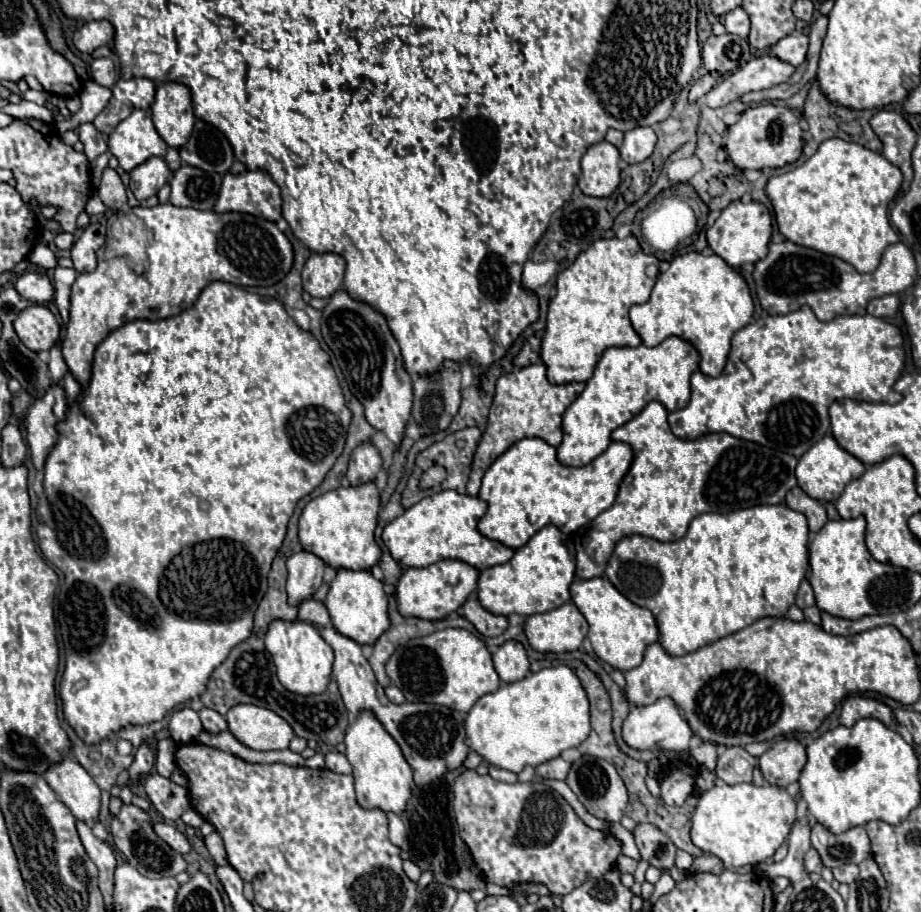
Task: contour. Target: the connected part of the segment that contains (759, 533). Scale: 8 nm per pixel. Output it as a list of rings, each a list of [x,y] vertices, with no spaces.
[[[761,504],[761,506],[751,506],[751,508],[743,508],[743,510],[735,510],[735,512],[725,512],[725,514],[719,514],[719,512],[707,512],[707,514],[699,514],[687,534],[677,540],[677,542],[659,542],[659,540],[653,540],[653,538],[647,538],[647,536],[641,536],[641,534],[631,534],[631,536],[625,536],[617,542],[609,562],[607,562],[607,568],[605,568],[605,576],[609,578],[609,582],[625,596],[629,598],[633,604],[637,606],[643,606],[643,608],[649,608],[655,618],[657,618],[657,624],[659,624],[659,634],[661,634],[661,644],[663,648],[667,648],[667,652],[671,652],[671,656],[683,656],[687,652],[695,652],[723,636],[729,636],[733,632],[739,632],[743,630],[745,626],[753,624],[755,620],[763,618],[763,616],[785,616],[787,614],[787,608],[795,602],[795,594],[797,594],[797,588],[799,588],[799,582],[807,576],[807,568],[809,568],[809,524],[807,524],[807,518],[801,514],[801,512],[795,512],[791,510],[787,504]]]

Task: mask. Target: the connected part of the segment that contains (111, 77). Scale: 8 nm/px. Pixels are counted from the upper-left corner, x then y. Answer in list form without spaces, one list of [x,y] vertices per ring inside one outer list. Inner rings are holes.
[[[97,58],[91,64],[91,78],[93,82],[97,82],[99,86],[115,86],[115,82],[119,80],[115,62],[111,58]]]

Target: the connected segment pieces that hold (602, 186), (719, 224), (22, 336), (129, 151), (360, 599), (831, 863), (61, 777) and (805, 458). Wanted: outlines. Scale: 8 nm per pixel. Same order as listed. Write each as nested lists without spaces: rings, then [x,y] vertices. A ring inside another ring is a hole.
[[[597,142],[581,158],[579,188],[587,196],[611,196],[619,186],[619,150],[609,142]]]
[[[731,202],[715,224],[707,230],[707,242],[715,254],[719,254],[731,268],[739,268],[747,262],[757,262],[769,252],[769,240],[773,234],[773,218],[765,204],[761,202]]]
[[[31,304],[21,310],[17,320],[13,322],[13,328],[19,340],[33,352],[49,350],[61,334],[57,318],[47,306],[41,304]]]
[[[135,110],[129,118],[125,118],[109,134],[107,146],[125,172],[131,172],[153,156],[163,158],[167,152],[167,144],[163,144],[157,134],[149,110]]]
[[[339,568],[335,580],[329,584],[329,594],[325,598],[327,610],[331,612],[333,626],[347,638],[359,644],[373,644],[387,628],[387,594],[383,590],[383,582],[377,580],[369,570],[347,570]]]
[[[815,824],[811,830],[811,844],[819,852],[821,862],[827,868],[861,864],[867,856],[871,856],[869,838],[861,826],[849,828],[843,834],[833,834],[823,824]]]
[[[67,758],[63,764],[51,768],[45,780],[77,820],[85,824],[95,824],[99,820],[99,786],[91,780],[91,776],[87,776],[83,768],[79,768],[79,764]]]
[[[825,436],[821,438],[815,446],[811,446],[801,458],[799,458],[799,464],[795,468],[795,476],[797,476],[797,482],[799,486],[815,500],[821,500],[821,502],[835,502],[845,484],[849,484],[851,480],[855,480],[855,476],[861,476],[865,472],[865,466],[861,460],[857,460],[853,454],[849,454],[847,450],[843,450],[837,440],[833,436]]]

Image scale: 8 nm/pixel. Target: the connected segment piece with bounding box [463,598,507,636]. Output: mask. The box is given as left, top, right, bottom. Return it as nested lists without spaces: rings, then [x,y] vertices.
[[[469,598],[463,604],[463,612],[465,612],[465,618],[471,620],[483,636],[499,636],[507,628],[507,618],[485,610],[477,598]]]

